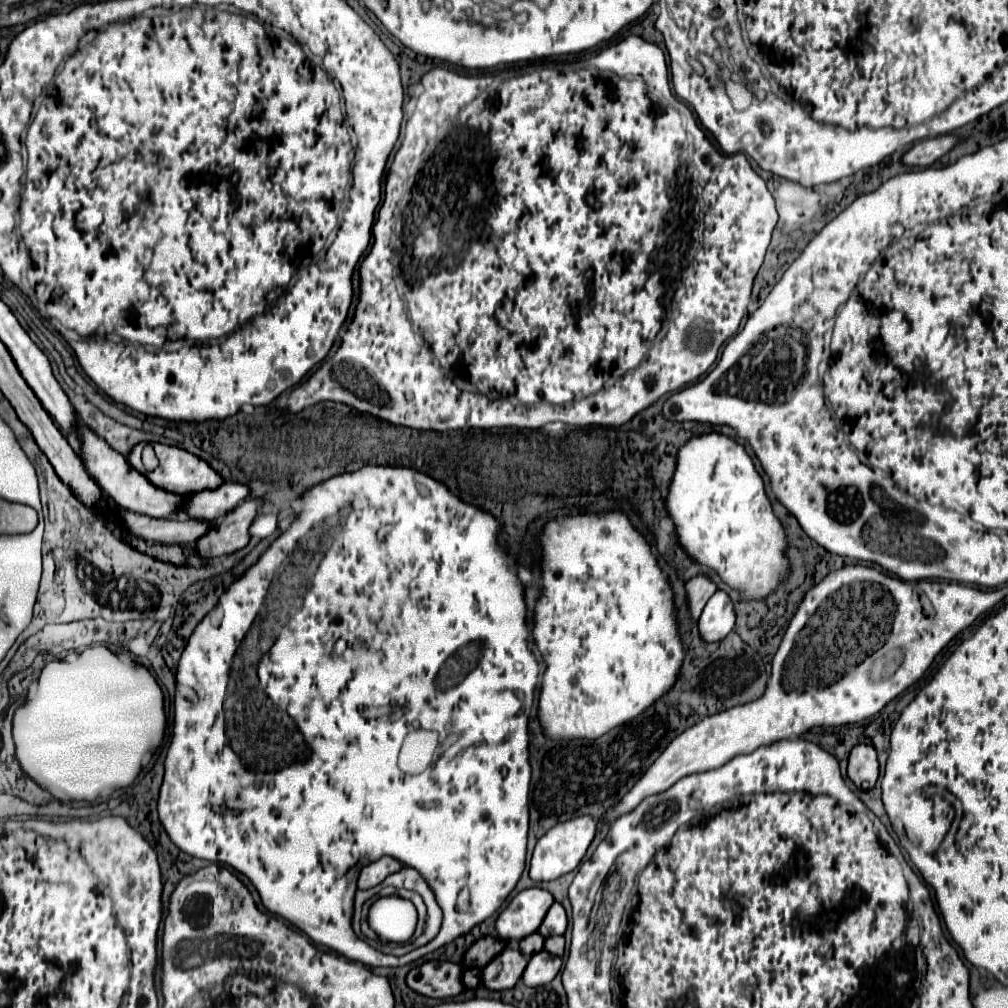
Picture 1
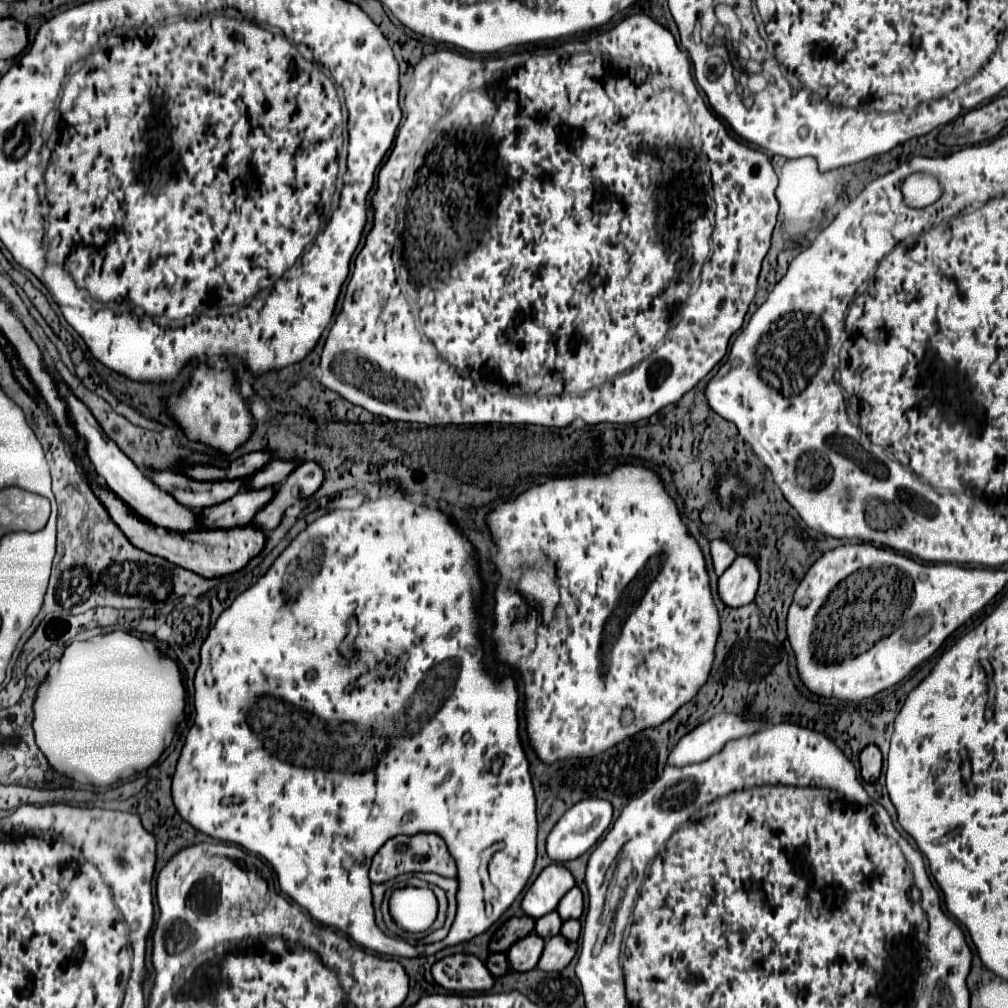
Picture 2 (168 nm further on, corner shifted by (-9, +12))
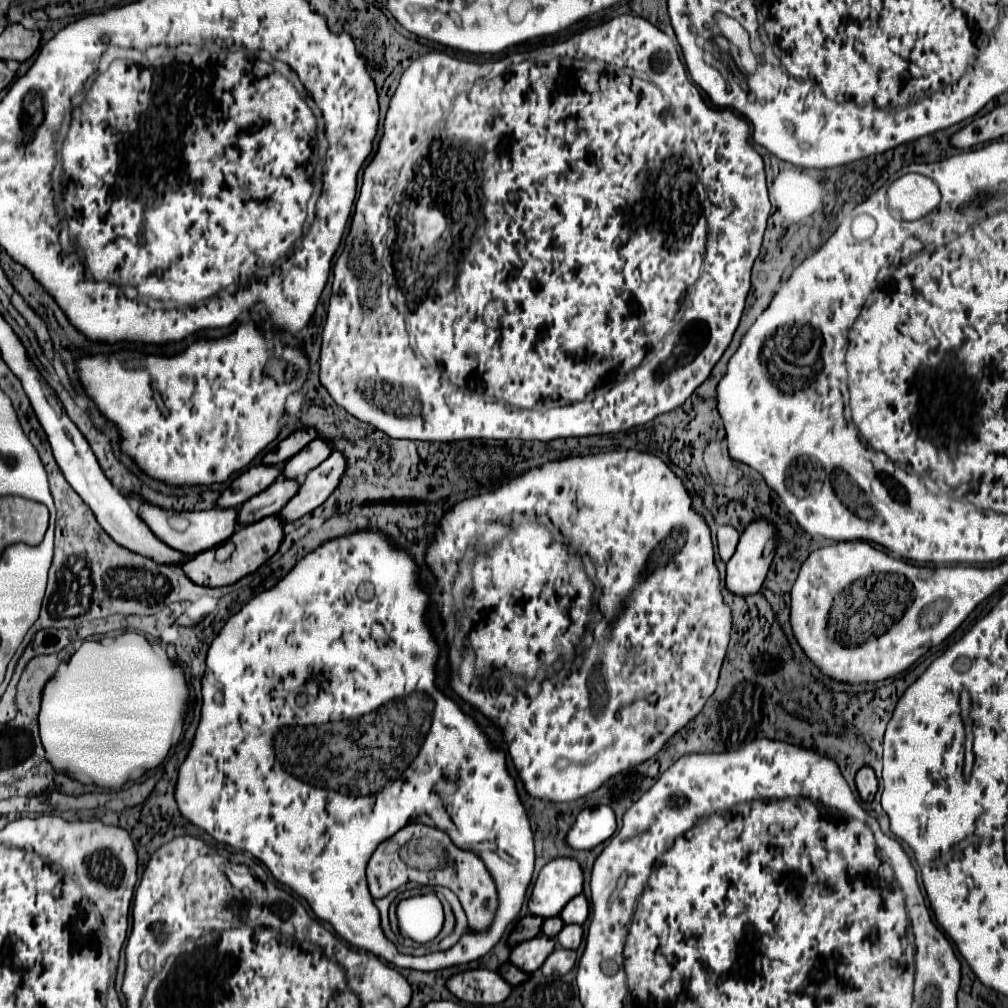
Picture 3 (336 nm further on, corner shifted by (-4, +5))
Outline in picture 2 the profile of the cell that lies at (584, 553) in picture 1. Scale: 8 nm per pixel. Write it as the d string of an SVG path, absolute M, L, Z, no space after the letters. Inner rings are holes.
M624 464L624 466L616 466L616 468L614 468L614 470L612 470L612 472L608 472L608 474L594 474L594 476L592 476L592 474L582 474L582 476L572 476L572 478L556 478L556 480L548 480L548 482L546 482L546 484L540 484L540 486L534 486L534 488L530 488L530 490L528 490L528 492L524 492L524 494L520 494L520 496L518 496L518 498L514 498L514 500L508 500L508 502L500 502L500 504L498 504L498 506L494 506L494 508L492 508L492 510L490 510L490 512L488 512L488 514L486 514L486 526L488 526L488 530L490 530L490 536L492 536L492 542L493 542L493 543L494 543L494 546L496 546L496 554L494 554L494 555L493 555L493 556L491 556L491 561L492 561L492 563L493 563L493 564L494 564L494 568L496 568L496 570L497 570L497 571L498 571L498 573L499 573L499 579L498 579L498 582L497 582L497 584L498 584L498 588L497 588L497 590L496 590L496 593L495 593L495 601L496 601L496 604L495 604L495 607L494 607L494 615L493 615L493 621L494 621L494 632L493 632L493 635L494 635L494 637L495 637L495 638L494 638L494 641L496 641L496 646L495 646L495 651L496 651L496 660L498 660L498 662L504 662L504 663L506 663L506 664L508 664L508 666L512 666L512 668L516 668L516 670L518 670L518 672L520 672L520 676L522 676L522 682L524 682L524 716L526 716L526 732L528 732L528 742L530 742L530 746L532 746L532 750L534 750L534 754L536 754L536 756L538 756L538 758L540 758L540 760L542 760L542 762L544 762L544 764L554 764L554 762L562 762L562 760L572 760L572 758L588 758L588 756L596 756L596 754L600 754L600 752L606 752L606 750L608 750L608 748L614 748L614 746L616 746L616 744L620 744L620 742L624 742L624 740L626 740L626 738L632 738L632 736L634 736L634 734L638 734L638 732L642 732L642 730L648 730L648 728L656 728L656 726L660 726L660 724L662 724L662 722L664 722L664 720L668 720L668 718L672 718L672 716L674 716L674 714L676 714L676 712L678 712L678 710L680 710L680 708L682 708L682 706L684 706L684 704L688 704L688 702L690 702L690 700L692 700L692 698L694 698L694 696L696 696L696 694L698 694L698 690L700 690L700 688L702 688L702 686L704 686L704 684L706 684L706 680L708 680L708 672L710 672L710 670L712 670L712 660L714 660L714 648L716 648L716 640L718 640L718 636L720 636L720 614L718 614L718 608L716 608L716 604L714 604L714 598L712 598L712 590L710 590L710 578L708 578L708 570L706 570L706 560L704 560L704 554L702 554L702 548L700 548L700 544L698 544L698 540L696 540L696 538L694 538L694 536L692 536L692 534L690 534L690 530L688 530L688 526L686 526L686 522L684 522L684 518L682 518L682 514L680 514L680 508L678 508L678 504L676 504L676 500L674 500L674 498L672 498L672 496L670 496L670 494L668 494L668 490L666 490L666 486L664 486L664 482L662 482L662 478L660 478L660 474L658 474L658 472L654 472L654 470L650 470L650 468L644 468L644 466L642 466L642 464ZM524 536L530 536L530 538L524 538ZM536 536L538 536L538 538L536 538ZM544 560L554 560L554 562L556 562L556 564L558 564L558 574L560 574L560 586L562 586L562 588L560 588L560 590L562 590L562 600L560 600L560 604L558 604L558 603L559 603L559 599L560 599L560 592L559 592L559 584L558 584L558 578L557 578L557 574L556 574L556 569L555 569L555 567L554 567L554 566L553 566L553 565L552 565L552 564L548 564L548 563L546 563L546 564L544 564L544 565L543 565L543 566L542 566L542 567L541 567L541 568L540 568L540 569L539 569L539 570L535 570L535 569L525 569L525 568L534 568L534 566L538 566L538 564L542 564L542 562L544 562ZM524 569L525 569L525 570L524 570ZM523 570L524 570L524 573L523 573ZM522 573L523 573L523 575L522 575ZM521 576L522 576L522 577L521 577ZM520 577L521 577L521 579L520 579ZM506 579L510 579L510 580L506 580ZM519 579L520 579L520 580L519 580ZM518 580L519 580L519 581L518 581ZM517 581L518 581L518 583L517 583ZM516 583L517 583L517 585L516 585L516 588L517 588L517 589L518 589L518 590L520 590L520 591L522 591L522 592L523 592L523 593L524 593L524 594L525 594L525 597L526 597L526 599L527 599L527 600L528 600L528 601L529 601L529 600L530 600L530 601L533 601L533 602L534 602L534 604L535 604L535 607L536 607L536 608L537 608L537 610L538 610L538 612L539 612L539 613L540 613L540 615L541 615L541 617L542 617L542 620L543 620L543 622L544 622L544 623L545 623L545 624L550 624L550 622L551 622L551 620L552 620L552 616L553 616L553 612L554 612L554 610L555 610L555 608L556 608L556 606L557 606L557 605L558 605L558 608L556 608L556 612L554 612L554 622L552 622L552 626L550 626L550 628L546 628L546 625L544 625L544 624L543 624L543 623L542 623L542 622L541 622L541 618L540 618L540 620L539 620L539 616L538 616L538 613L537 613L537 611L536 611L536 610L535 610L535 609L534 609L534 607L532 607L532 610L531 610L531 606L528 606L528 607L527 607L527 605L526 605L526 604L525 604L525 601L524 601L524 595L523 595L523 593L521 593L521 592L518 592L518 591L517 591L517 590L515 590L515 589L508 589L508 588L506 588L506 587L509 587L509 585L510 585L510 584L512 584L512 587L515 587L515 584L516 584ZM509 595L510 595L510 596L509 596ZM576 598L580 598L580 603L579 603L579 601L576 601L576 605L577 605L577 606L579 606L579 605L580 605L580 608L576 608L576 606L574 606L574 600L576 600ZM518 610L522 610L522 611L524 611L524 612L526 612L526 617L525 617L525 618L523 618L523 619L521 619L521 620L514 620L514 619L513 619L513 616L514 616L514 614L515 614L515 613L516 613L516 611L518 611ZM504 644L510 644L510 646L512 646L512 648L510 648L510 650L508 650L508 652L502 652L502 646L504 646ZM626 708L628 708L628 714L624 714L624 710L626 710Z

